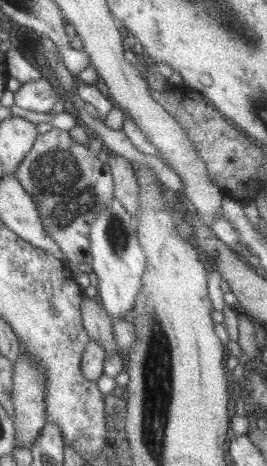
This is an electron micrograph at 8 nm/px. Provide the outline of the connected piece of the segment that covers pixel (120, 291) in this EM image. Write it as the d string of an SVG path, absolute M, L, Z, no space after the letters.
M113 198L104 211L96 217L90 226L90 253L99 289L97 299L112 318L125 318L127 312L133 312L135 299L143 286L142 276L147 268L147 257L138 239L137 222L126 208Z

